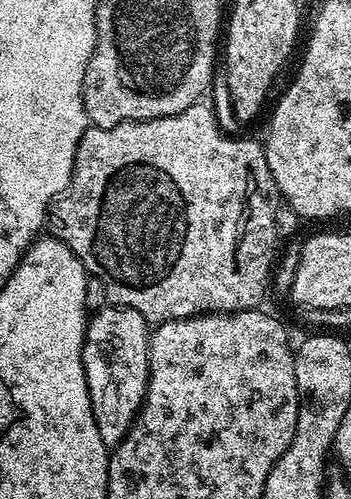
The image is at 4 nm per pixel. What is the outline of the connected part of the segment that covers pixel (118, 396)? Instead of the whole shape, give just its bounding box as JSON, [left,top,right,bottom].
[83,306,151,450]

